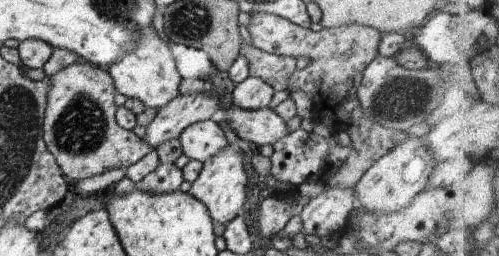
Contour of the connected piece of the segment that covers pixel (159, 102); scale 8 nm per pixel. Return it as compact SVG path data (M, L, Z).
M152 27L140 33L136 46L127 55L122 55L118 62L111 64L107 68L114 86L118 93L125 95L127 99L138 99L146 108L161 109L167 107L180 94L180 85L183 78L176 68L175 58L172 56L171 44L164 42Z

